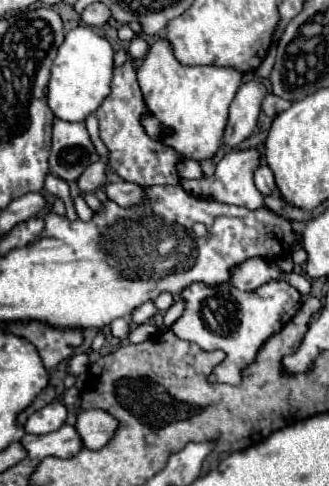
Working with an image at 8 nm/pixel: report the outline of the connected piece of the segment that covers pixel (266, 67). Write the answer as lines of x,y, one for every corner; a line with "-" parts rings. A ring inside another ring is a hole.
274,42
270,47
266,58
262,61
260,68
258,68
258,72
256,72
256,74
258,74
260,78
269,77
275,64
276,55
277,55
277,42

